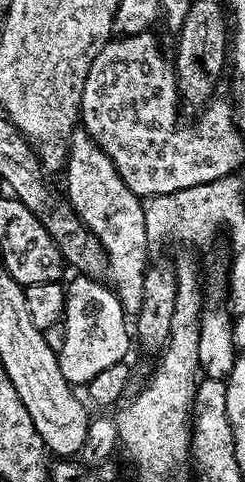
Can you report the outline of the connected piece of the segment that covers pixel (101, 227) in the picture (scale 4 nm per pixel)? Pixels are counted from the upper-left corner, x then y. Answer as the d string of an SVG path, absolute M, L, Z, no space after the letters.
M82 126L72 131L68 145L68 159L65 162L64 176L66 176L66 200L75 209L76 214L84 222L84 226L95 236L96 241L103 247L108 255L106 267L109 277L112 276L111 285L119 296L120 303L127 315L135 316L143 302L144 273L148 268L148 244L146 240L146 226L141 199L130 192L125 181L118 176L117 166L100 148L96 141L84 130Z

